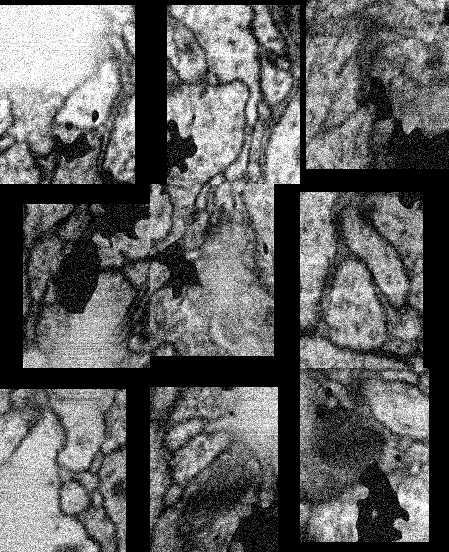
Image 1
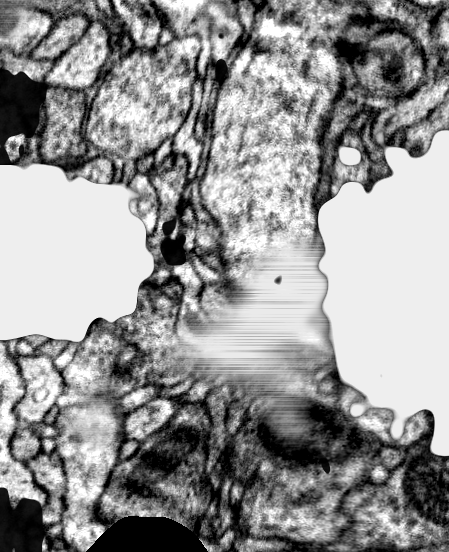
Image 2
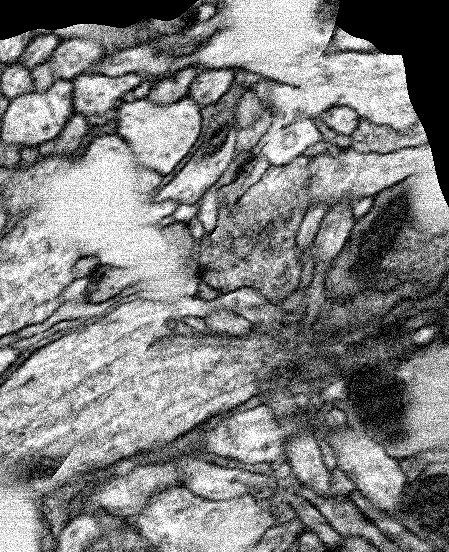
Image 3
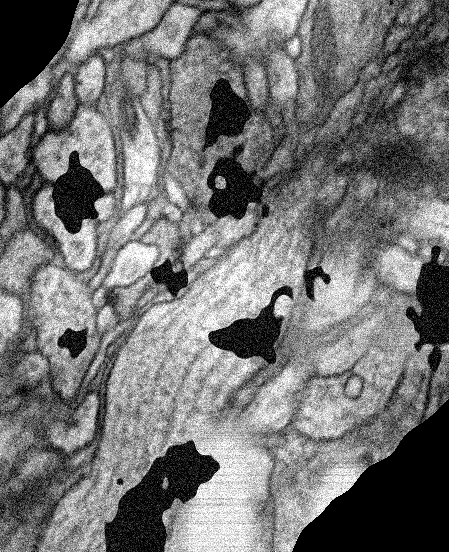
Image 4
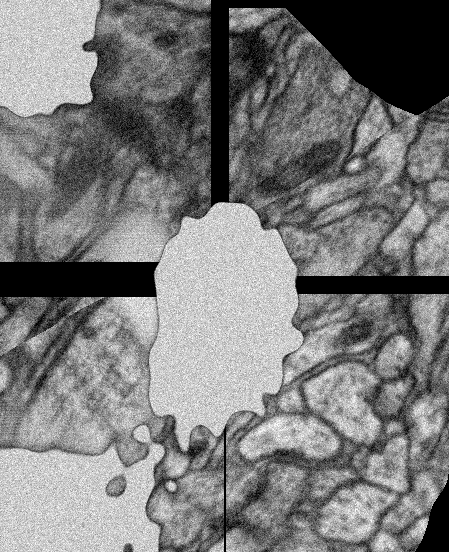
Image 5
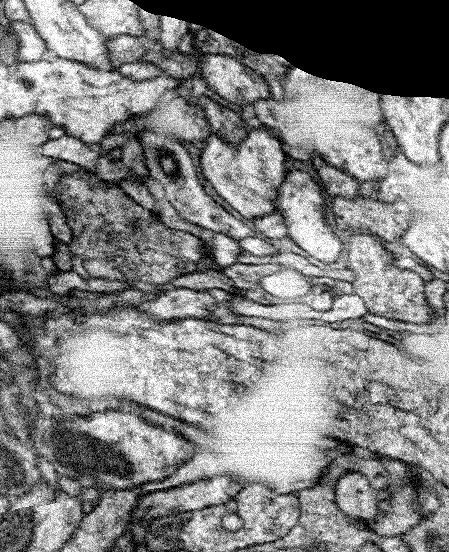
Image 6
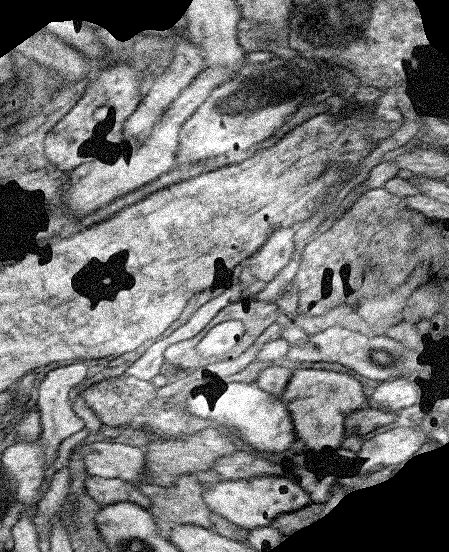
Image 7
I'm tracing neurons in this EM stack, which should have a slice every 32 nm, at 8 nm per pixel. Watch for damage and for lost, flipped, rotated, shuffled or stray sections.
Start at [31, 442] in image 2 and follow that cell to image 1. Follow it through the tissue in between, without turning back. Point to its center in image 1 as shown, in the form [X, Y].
[76, 500]

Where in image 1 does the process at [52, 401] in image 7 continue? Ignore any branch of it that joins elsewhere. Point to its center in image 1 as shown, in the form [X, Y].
[276, 84]

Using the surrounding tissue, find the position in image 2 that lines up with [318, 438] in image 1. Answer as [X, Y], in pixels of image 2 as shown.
[264, 425]

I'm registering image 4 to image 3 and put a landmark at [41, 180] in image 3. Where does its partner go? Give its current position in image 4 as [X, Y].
[20, 254]

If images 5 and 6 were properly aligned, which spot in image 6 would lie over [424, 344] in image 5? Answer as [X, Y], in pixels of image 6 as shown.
[169, 88]

